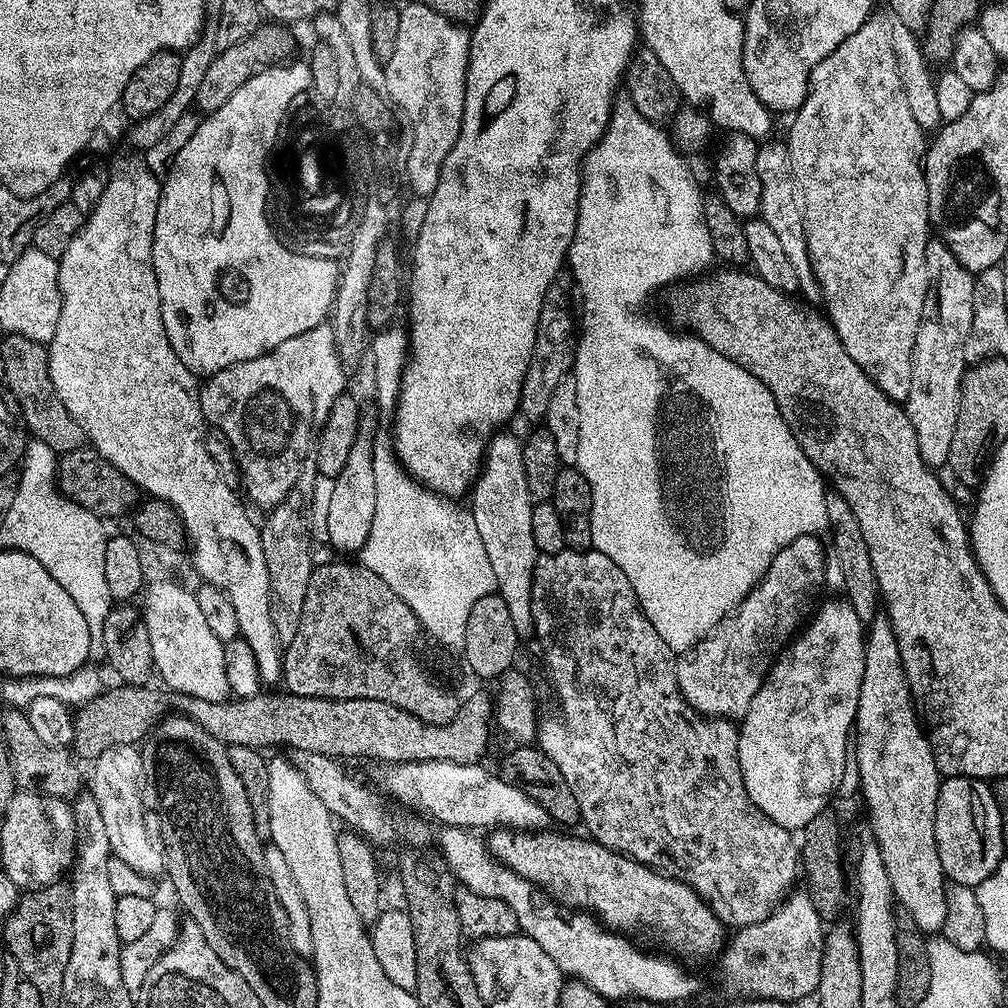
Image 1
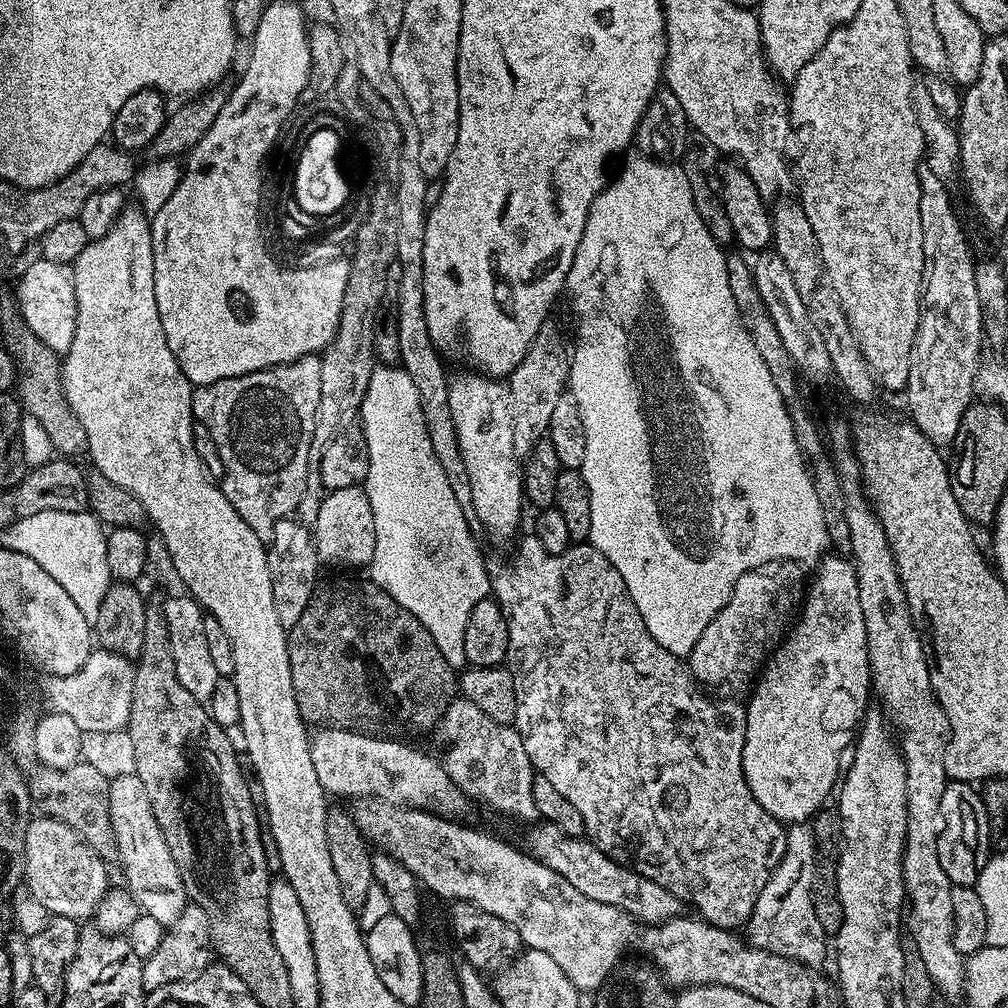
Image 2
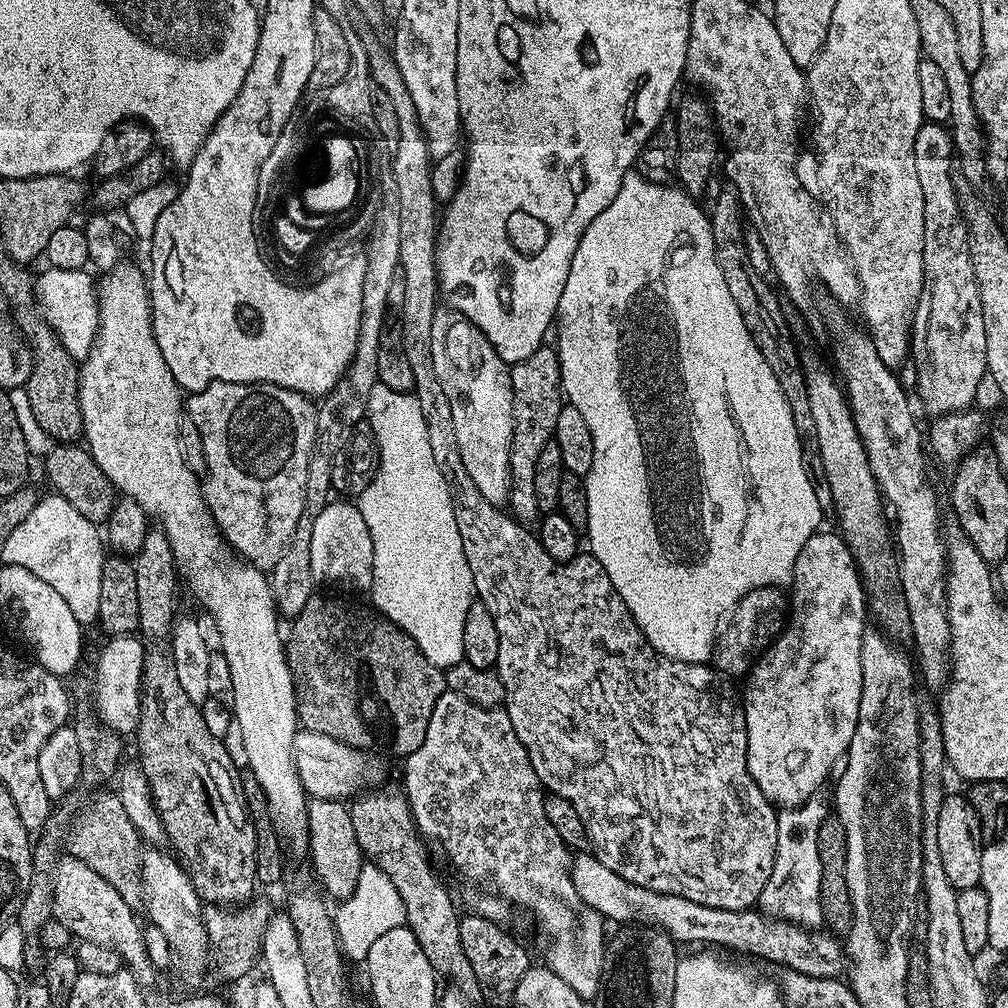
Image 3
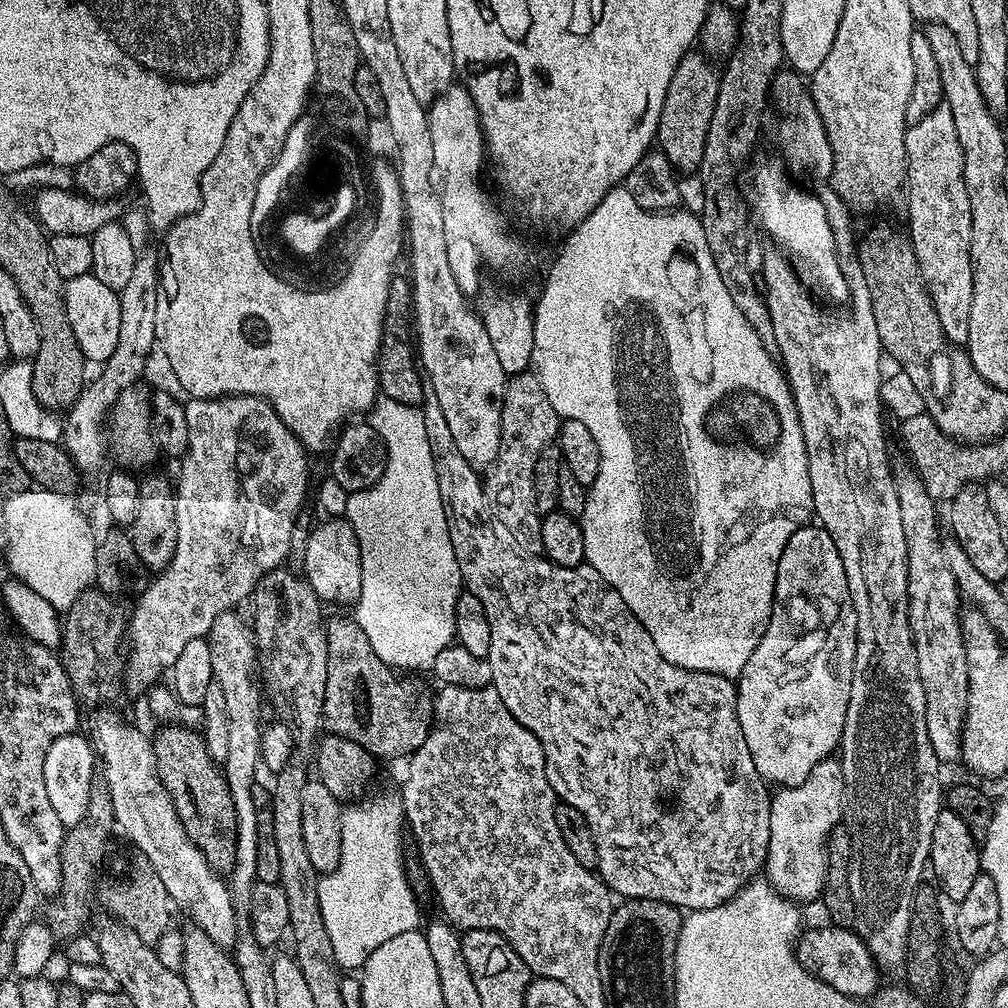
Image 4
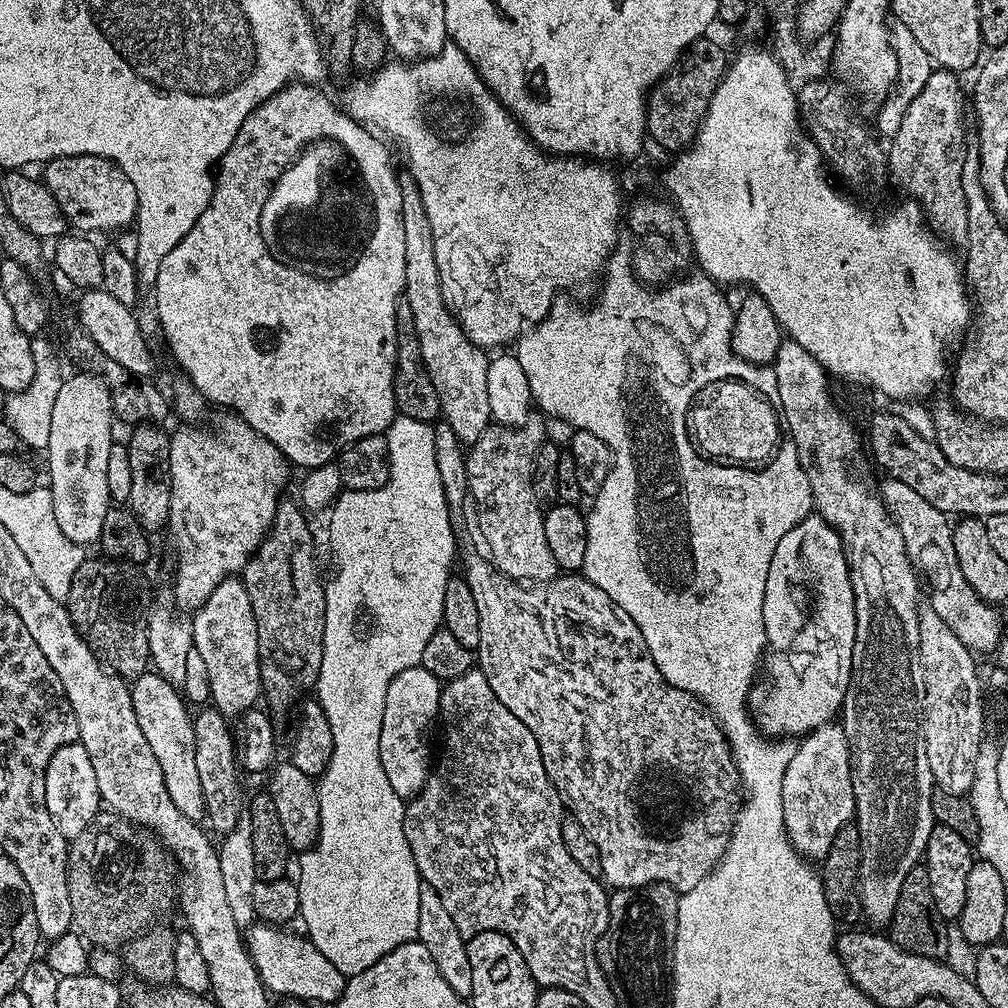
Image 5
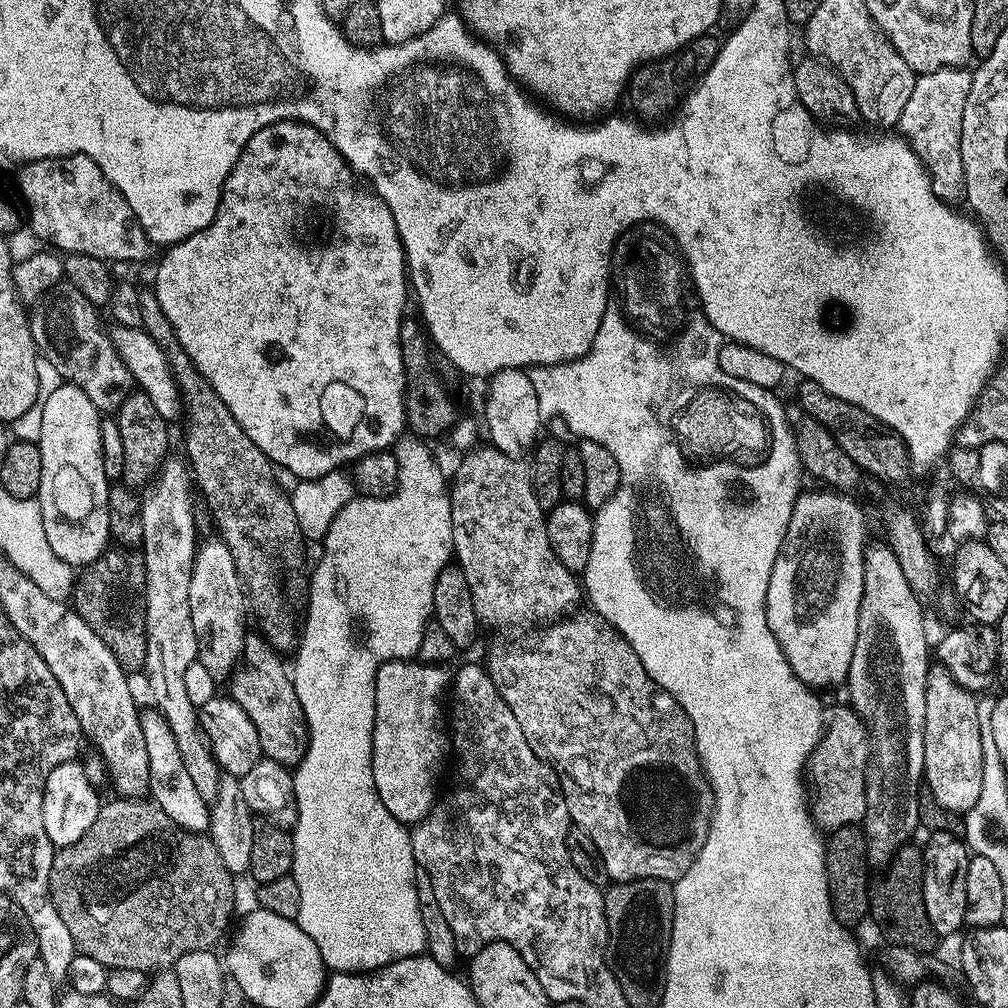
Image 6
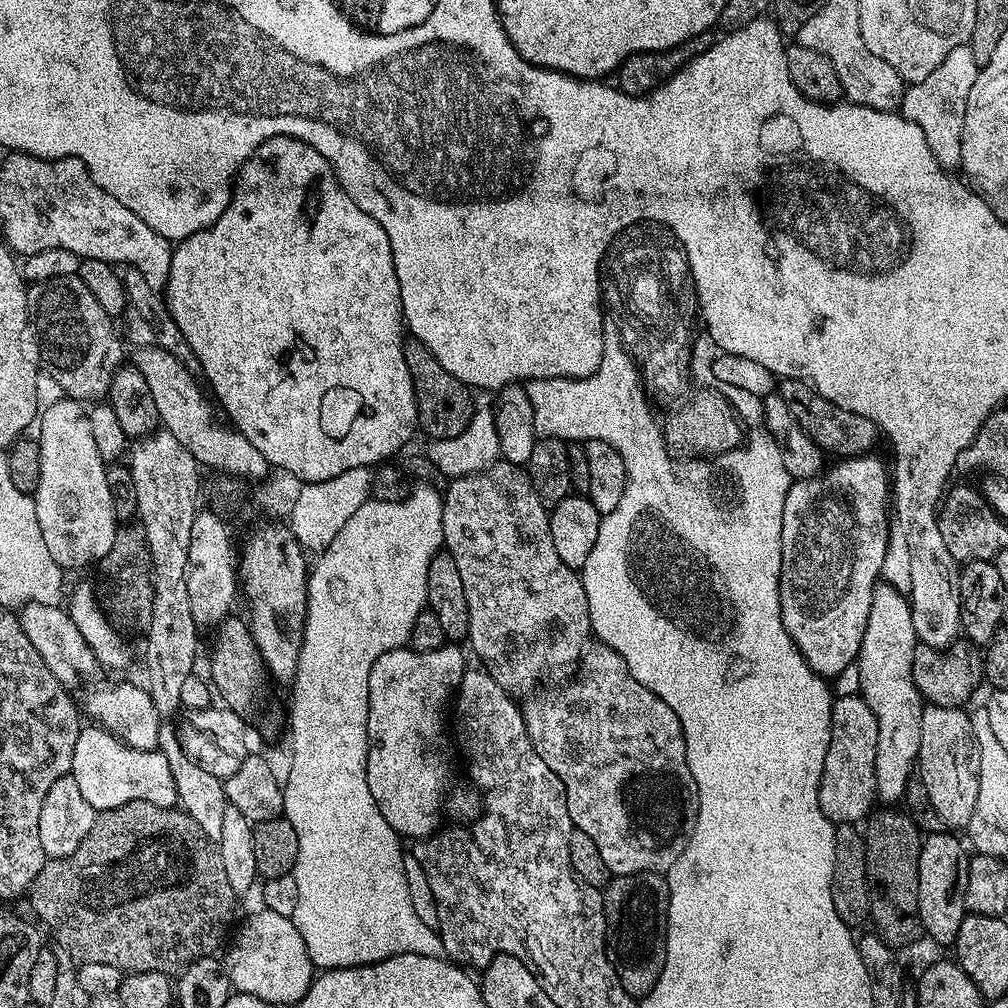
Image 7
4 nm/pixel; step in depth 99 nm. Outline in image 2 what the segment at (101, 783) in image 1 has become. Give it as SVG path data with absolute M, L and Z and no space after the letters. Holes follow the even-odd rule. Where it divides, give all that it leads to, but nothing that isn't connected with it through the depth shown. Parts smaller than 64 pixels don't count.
M135 774L115 778L109 783L108 805L116 838L116 854L120 856L126 878L125 887L145 915L158 919L165 926L173 924L181 916L188 899L177 863L150 806L146 786Z

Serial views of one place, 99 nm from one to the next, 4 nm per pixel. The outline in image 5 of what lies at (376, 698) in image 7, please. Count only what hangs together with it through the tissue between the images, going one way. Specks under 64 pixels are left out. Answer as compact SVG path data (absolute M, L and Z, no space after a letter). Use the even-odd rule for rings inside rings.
M419 666L402 670L390 682L384 708L378 713L382 718L382 730L378 738L382 770L386 770L386 782L390 782L390 790L394 790L394 794L398 794L405 802L419 796L434 764L432 727L438 724L441 691L442 681L434 678L430 670Z

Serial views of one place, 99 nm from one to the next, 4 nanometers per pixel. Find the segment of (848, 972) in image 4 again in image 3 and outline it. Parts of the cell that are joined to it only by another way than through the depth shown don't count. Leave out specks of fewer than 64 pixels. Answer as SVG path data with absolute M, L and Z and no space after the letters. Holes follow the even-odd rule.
M584 850L573 859L572 886L575 895L581 896L587 907L595 909L605 921L620 920L616 922L631 922L634 924L649 924L652 927L659 927L669 933L671 938L678 944L683 942L706 942L708 946L720 946L722 944L740 952L750 952L756 956L762 956L766 960L774 960L781 967L787 968L791 972L800 974L810 974L823 980L834 980L843 977L846 972L846 948L840 944L835 935L827 930L817 930L815 928L803 928L800 924L791 924L788 920L775 919L763 911L743 908L742 910L722 910L714 906L706 906L698 902L690 902L690 898L675 896L669 892L655 892L646 886L638 886L634 882L628 882L622 878L622 874L614 874L607 866L602 866L602 862L591 851Z

